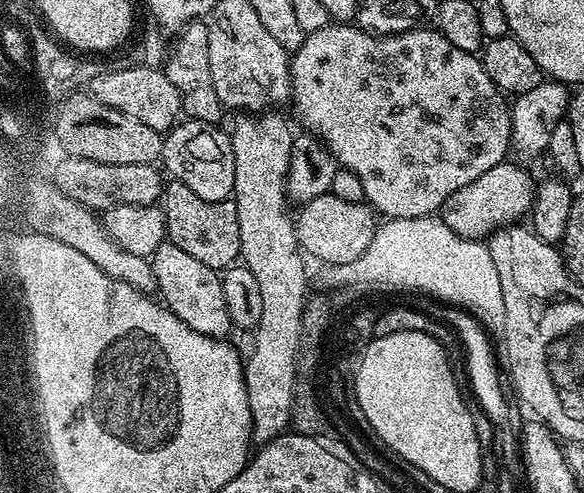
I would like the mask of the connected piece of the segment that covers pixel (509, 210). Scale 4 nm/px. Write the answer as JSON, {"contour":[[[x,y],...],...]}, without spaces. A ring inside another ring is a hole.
{"contour":[[[500,162],[482,176],[471,181],[465,188],[455,190],[444,201],[440,209],[440,217],[444,223],[463,238],[482,240],[501,226],[519,221],[532,209],[532,198],[536,195],[536,186],[532,178],[522,167]]]}

